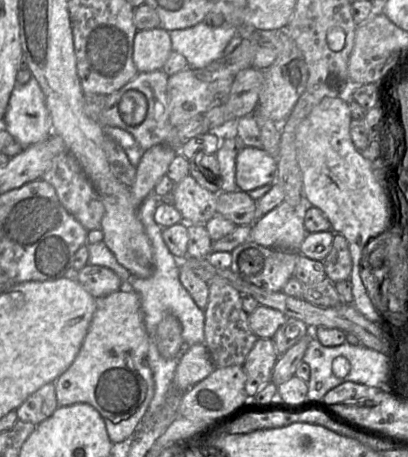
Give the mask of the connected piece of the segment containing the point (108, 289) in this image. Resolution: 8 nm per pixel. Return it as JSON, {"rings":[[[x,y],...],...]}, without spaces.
{"rings":[[[86,264],[74,277],[94,298],[101,298],[123,287],[118,275],[109,268]]]}

